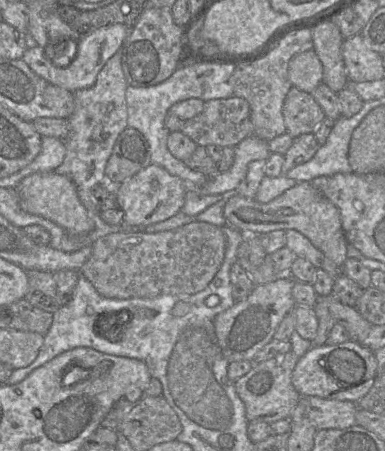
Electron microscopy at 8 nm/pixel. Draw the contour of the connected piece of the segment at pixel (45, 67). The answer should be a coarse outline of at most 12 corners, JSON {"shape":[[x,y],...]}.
{"shape":[[107,25],[66,41],[52,61],[39,45],[22,60],[75,92],[94,85],[128,27]]}

